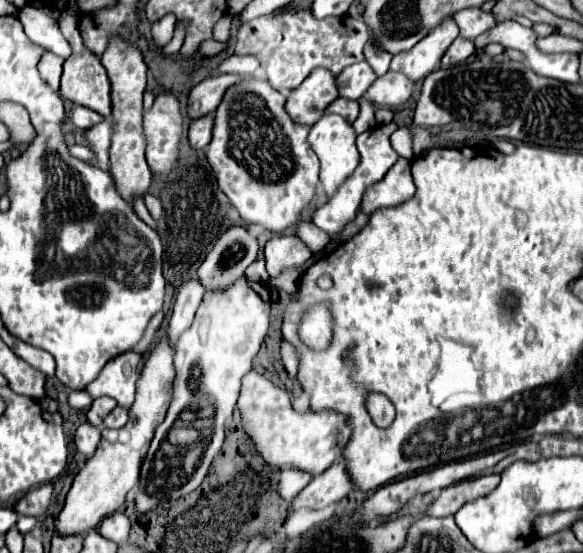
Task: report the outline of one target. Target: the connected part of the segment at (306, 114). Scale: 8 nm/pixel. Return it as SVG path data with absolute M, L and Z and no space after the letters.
M314 69L300 87L286 97L286 113L298 125L314 125L324 109L338 97L334 75L326 69Z

